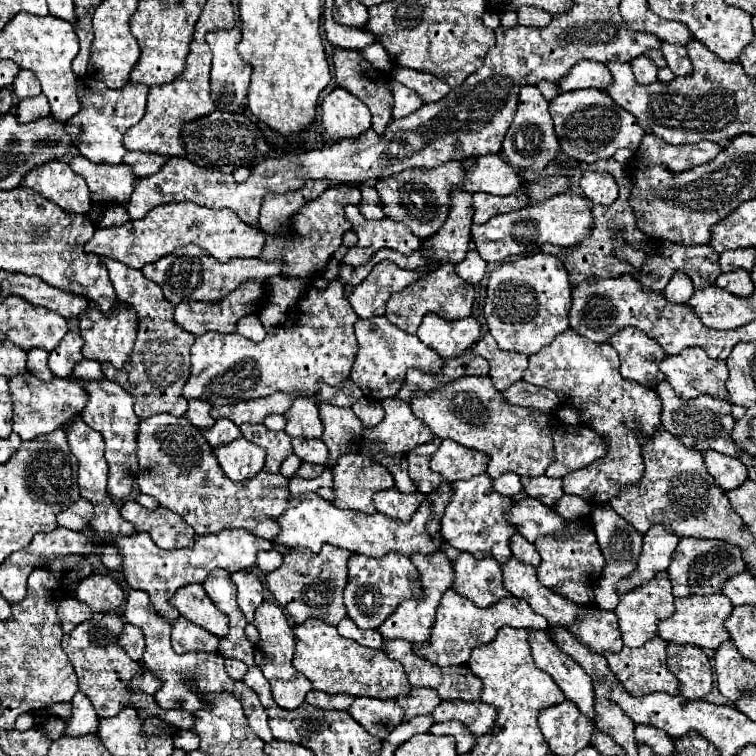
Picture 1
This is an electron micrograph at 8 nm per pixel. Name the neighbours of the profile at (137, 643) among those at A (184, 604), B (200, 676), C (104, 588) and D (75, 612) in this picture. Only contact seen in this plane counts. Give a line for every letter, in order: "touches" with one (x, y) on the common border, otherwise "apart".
A: apart
B: touches (143, 634)
C: apart
D: apart

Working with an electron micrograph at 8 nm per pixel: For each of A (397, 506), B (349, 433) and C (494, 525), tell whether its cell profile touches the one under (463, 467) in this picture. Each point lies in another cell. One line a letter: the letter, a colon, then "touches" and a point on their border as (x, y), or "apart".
A: apart
B: apart
C: touches (470, 478)

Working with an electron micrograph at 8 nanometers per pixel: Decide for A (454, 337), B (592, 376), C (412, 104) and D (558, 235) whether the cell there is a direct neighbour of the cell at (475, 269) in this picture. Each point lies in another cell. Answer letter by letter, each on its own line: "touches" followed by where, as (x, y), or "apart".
A: apart
B: apart
C: apart
D: touches (478, 252)

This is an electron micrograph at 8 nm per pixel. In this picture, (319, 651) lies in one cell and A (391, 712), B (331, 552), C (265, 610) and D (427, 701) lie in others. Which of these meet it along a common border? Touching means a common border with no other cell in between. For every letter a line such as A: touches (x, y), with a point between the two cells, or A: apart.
A: touches (375, 697)
B: touches (318, 619)
C: touches (294, 664)
D: touches (404, 695)

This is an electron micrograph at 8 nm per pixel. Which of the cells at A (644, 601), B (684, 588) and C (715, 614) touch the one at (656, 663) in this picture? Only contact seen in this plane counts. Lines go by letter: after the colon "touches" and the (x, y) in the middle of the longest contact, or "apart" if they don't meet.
A: touches (642, 644)
B: apart
C: touches (662, 638)

